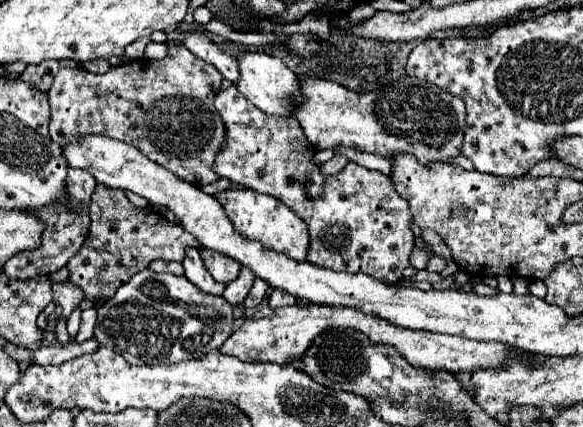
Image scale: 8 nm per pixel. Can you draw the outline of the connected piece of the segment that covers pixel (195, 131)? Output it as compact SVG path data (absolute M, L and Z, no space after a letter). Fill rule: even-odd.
M171 44L167 56L161 60L133 60L129 64L113 66L107 74L101 76L91 74L87 70L61 68L47 94L51 104L49 136L59 146L67 146L71 140L81 140L89 134L115 138L133 144L149 160L171 170L175 176L187 180L189 184L213 184L219 180L219 176L213 172L213 164L225 144L225 126L219 112L215 112L213 106L215 94L221 88L221 80L223 76L219 76L219 72L215 72L211 64L199 60L195 54L187 52L187 48L177 44Z

